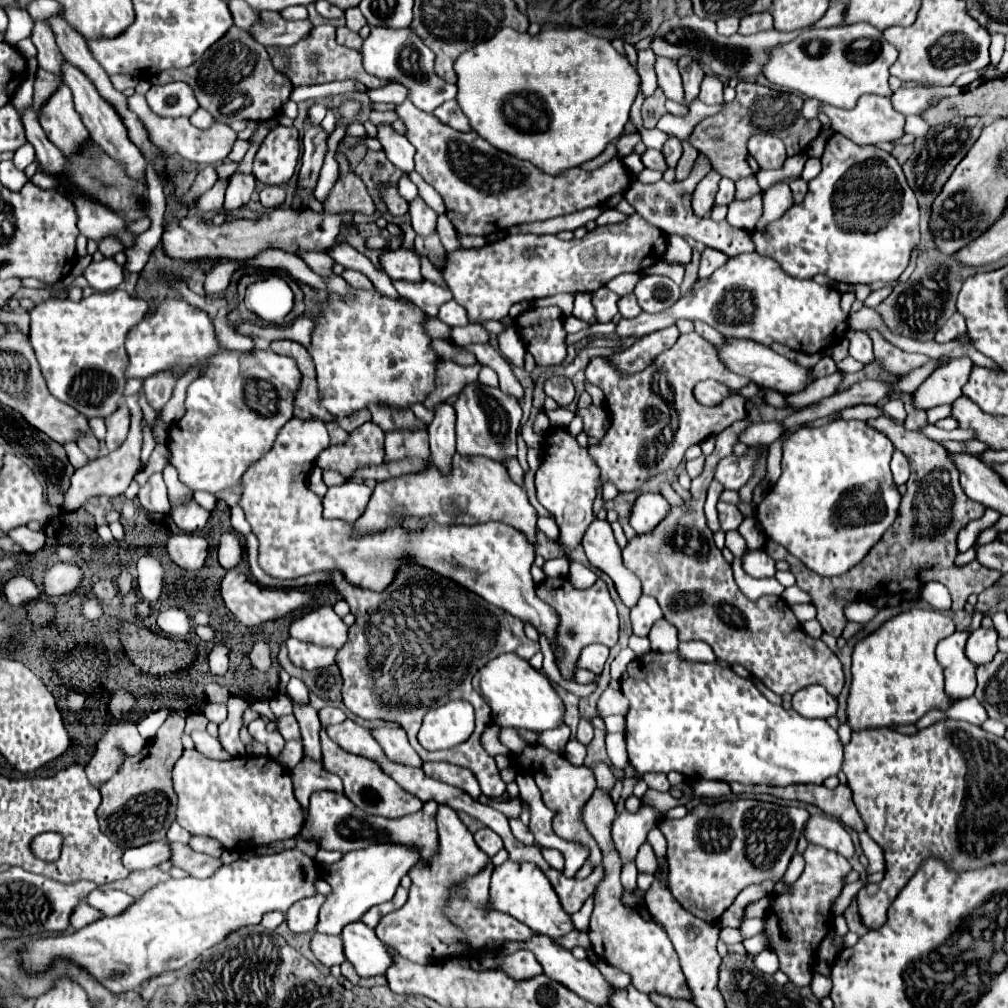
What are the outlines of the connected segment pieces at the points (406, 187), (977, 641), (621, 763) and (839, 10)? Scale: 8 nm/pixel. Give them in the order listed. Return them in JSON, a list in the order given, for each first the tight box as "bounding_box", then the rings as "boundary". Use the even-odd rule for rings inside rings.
[{"bounding_box":[398,175,418,201],"boundary":[[[402,175],[402,177],[398,179],[398,195],[400,195],[402,199],[406,199],[406,201],[412,201],[412,199],[418,195],[418,189],[416,189],[416,185],[410,181],[408,175]]]},{"bounding_box":[966,627,998,667],"boundary":[[[984,627],[974,629],[968,637],[968,643],[966,643],[966,657],[976,667],[990,663],[998,651],[996,639],[998,639],[998,633],[994,629],[984,629]]]},{"bounding_box":[605,733,628,770],"boundary":[[[607,733],[605,742],[611,765],[616,769],[623,770],[628,763],[625,734]]]},{"bounding_box":[812,1,846,27],"boundary":[[[834,1],[828,11],[824,13],[824,17],[818,21],[818,25],[812,27],[834,27],[834,25],[842,25],[844,23],[844,13],[846,13],[846,3],[844,1]]]}]

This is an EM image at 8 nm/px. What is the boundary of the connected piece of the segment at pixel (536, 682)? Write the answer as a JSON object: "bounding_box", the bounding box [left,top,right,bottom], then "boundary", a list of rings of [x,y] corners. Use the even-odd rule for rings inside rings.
{"bounding_box":[472,653,564,733],"boundary":[[[514,653],[500,655],[484,665],[472,679],[474,689],[484,697],[484,701],[492,707],[494,723],[498,727],[512,727],[542,733],[548,729],[556,729],[564,723],[564,703],[554,691],[548,677],[536,671],[528,661],[514,657]]]}

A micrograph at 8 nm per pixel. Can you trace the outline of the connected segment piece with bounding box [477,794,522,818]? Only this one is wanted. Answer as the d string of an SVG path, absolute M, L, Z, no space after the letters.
M482 794L477 800L501 811L508 818L518 818L522 812L522 800L520 797L505 801L494 801Z

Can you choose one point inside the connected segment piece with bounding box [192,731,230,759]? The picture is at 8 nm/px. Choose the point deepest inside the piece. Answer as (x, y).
(204, 743)

